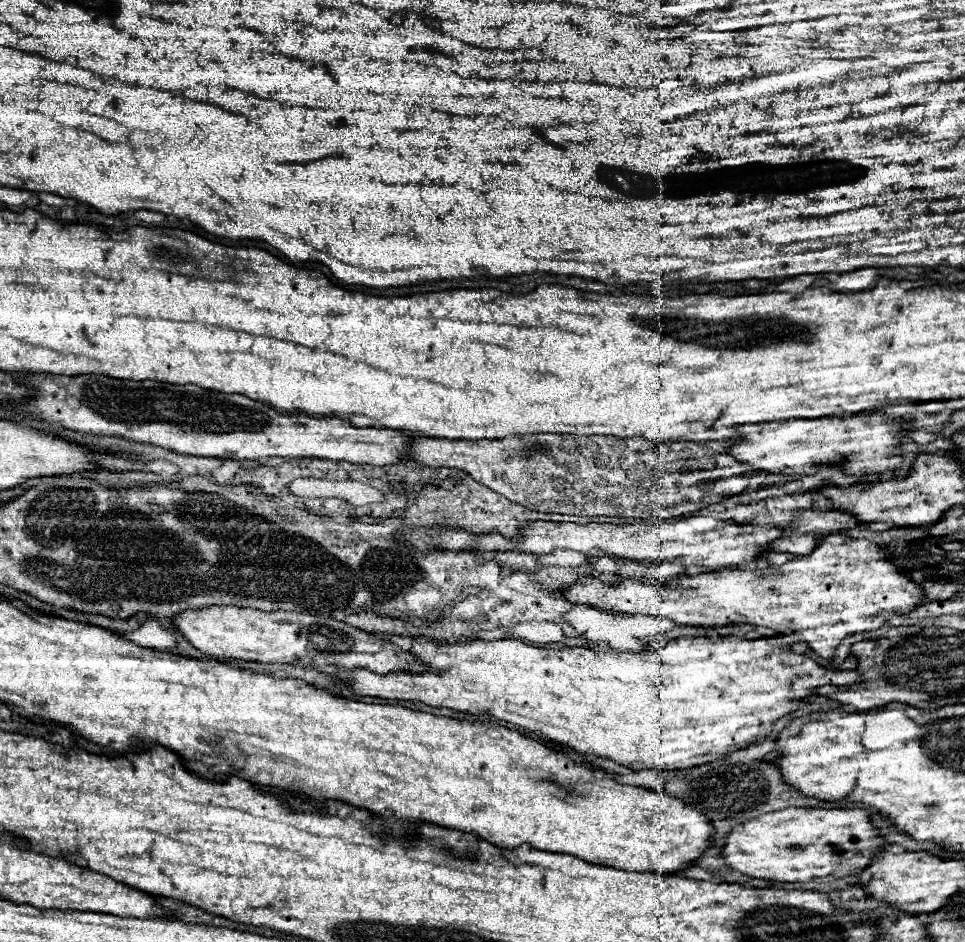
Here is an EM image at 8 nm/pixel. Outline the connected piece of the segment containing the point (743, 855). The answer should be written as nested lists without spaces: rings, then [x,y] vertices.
[[[785,808],[767,812],[731,828],[721,848],[721,860],[745,876],[773,882],[807,882],[829,874],[835,878],[853,876],[883,848],[883,840],[869,822],[869,814],[863,808]]]

